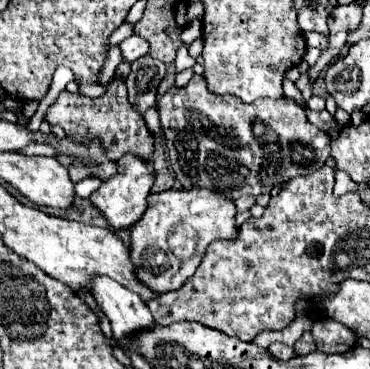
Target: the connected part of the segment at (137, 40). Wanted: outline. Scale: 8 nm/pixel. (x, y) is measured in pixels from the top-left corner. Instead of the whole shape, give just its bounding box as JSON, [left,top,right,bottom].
[120,35,148,61]

